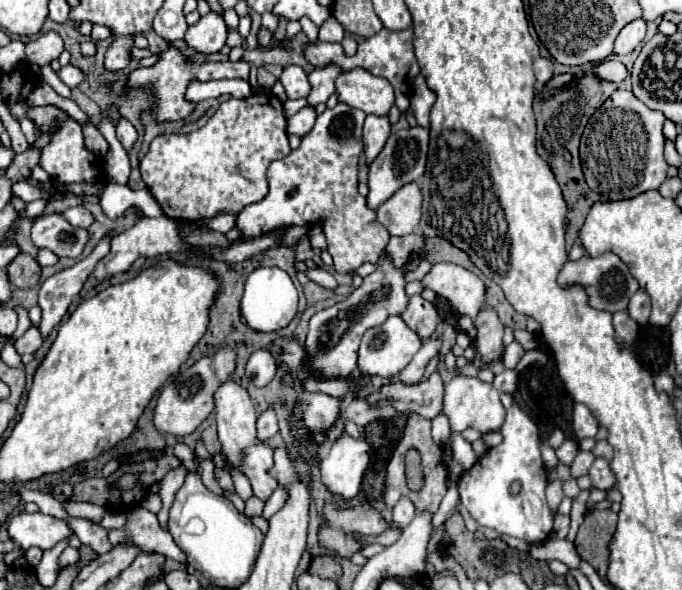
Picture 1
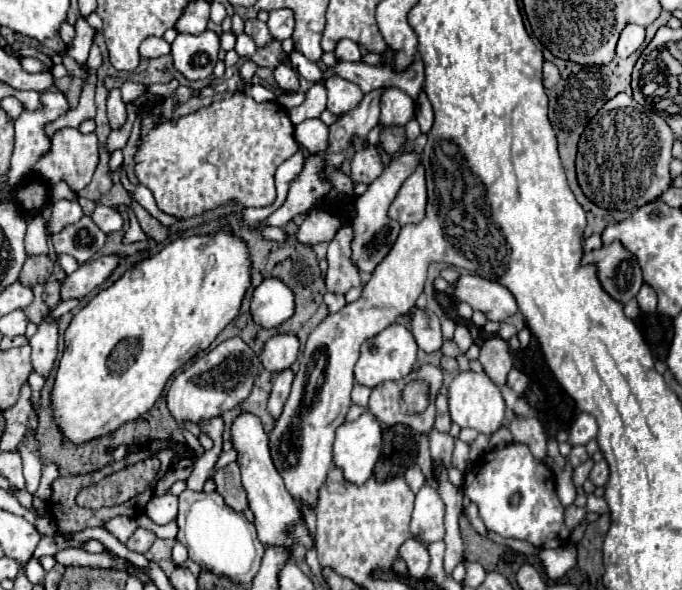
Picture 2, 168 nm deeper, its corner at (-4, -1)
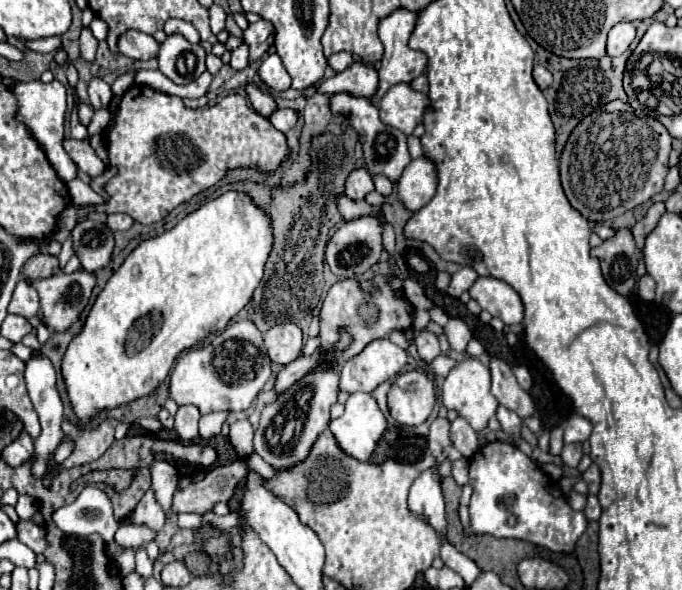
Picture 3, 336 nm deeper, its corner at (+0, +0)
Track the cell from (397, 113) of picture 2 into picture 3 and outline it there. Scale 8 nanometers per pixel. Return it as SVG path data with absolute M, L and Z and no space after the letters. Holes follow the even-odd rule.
M397 84L393 86L385 98L379 102L381 120L387 126L399 128L405 134L411 134L413 128L423 120L423 112L429 106L429 100L425 94L411 90L409 84Z

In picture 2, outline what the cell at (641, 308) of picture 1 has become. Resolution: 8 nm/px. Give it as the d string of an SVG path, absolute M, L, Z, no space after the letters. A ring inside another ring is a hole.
M647 283L637 293L637 301L639 301L639 307L641 307L643 313L655 313L655 309L657 309L657 293Z

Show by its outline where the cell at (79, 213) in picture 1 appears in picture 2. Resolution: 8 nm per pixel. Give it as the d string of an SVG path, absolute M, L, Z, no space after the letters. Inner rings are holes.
M97 205L97 209L93 211L91 219L97 223L99 229L103 229L105 233L113 233L113 231L121 231L123 229L123 217L113 211L111 207L105 207L105 205Z

